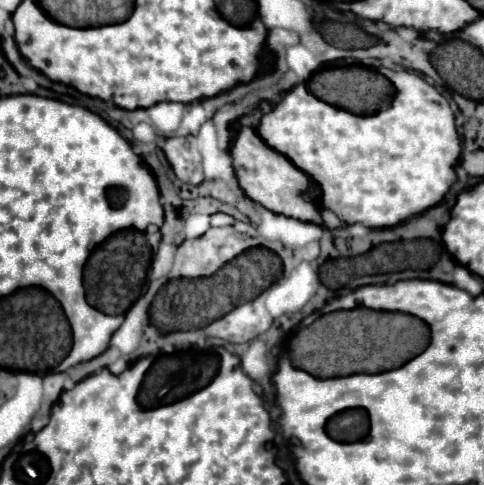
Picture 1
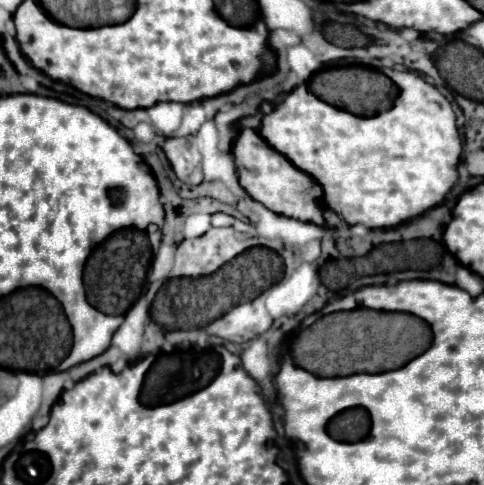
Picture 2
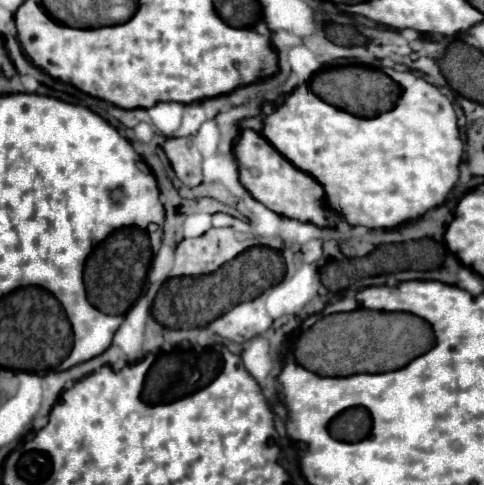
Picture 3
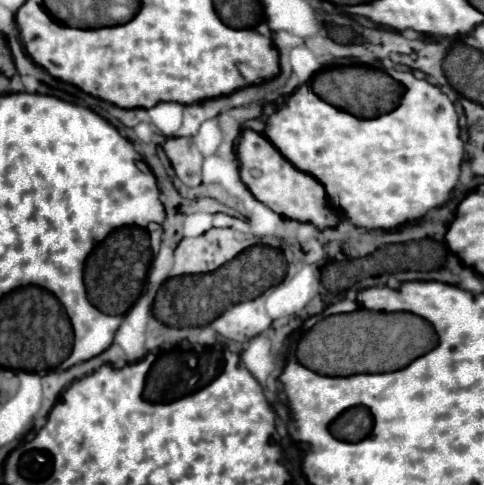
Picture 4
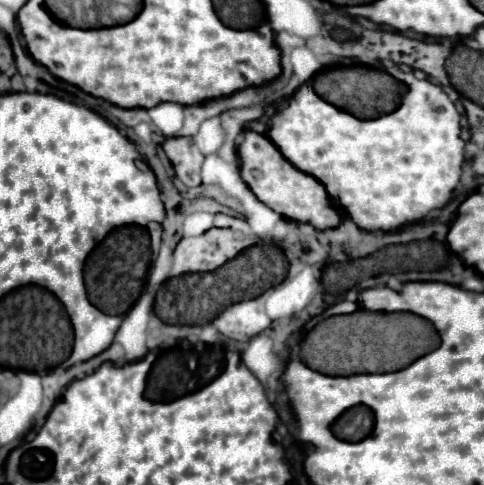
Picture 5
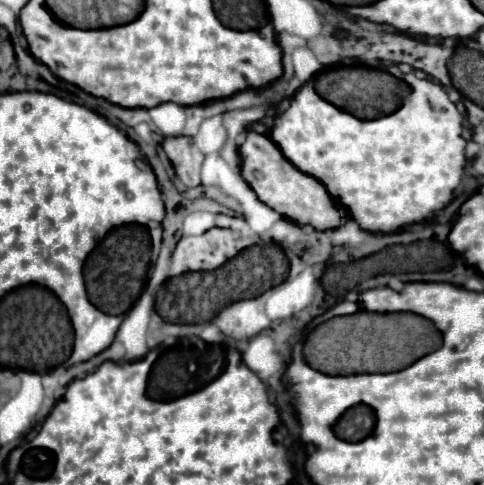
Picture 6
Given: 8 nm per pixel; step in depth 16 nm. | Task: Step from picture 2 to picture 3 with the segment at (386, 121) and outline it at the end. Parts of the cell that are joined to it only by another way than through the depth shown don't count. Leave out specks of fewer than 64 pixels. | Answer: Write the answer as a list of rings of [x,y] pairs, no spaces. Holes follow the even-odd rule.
[[[384,68],[384,72],[404,88],[404,94],[400,96],[398,104],[396,104],[394,110],[390,110],[390,112],[384,112],[384,114],[380,114],[380,116],[376,116],[376,118],[358,118],[358,116],[352,116],[352,114],[348,114],[348,112],[344,112],[344,110],[338,110],[338,108],[326,104],[324,100],[320,100],[320,98],[310,90],[308,84],[302,84],[302,86],[298,86],[298,88],[286,98],[286,102],[284,102],[274,114],[266,116],[266,120],[264,120],[264,130],[262,130],[264,138],[266,138],[282,156],[286,156],[298,170],[310,174],[314,180],[318,180],[318,182],[324,186],[324,190],[326,190],[326,202],[328,202],[328,206],[330,206],[338,216],[342,216],[346,222],[350,222],[350,224],[354,224],[354,226],[364,226],[364,228],[370,228],[370,230],[374,230],[374,228],[382,228],[382,230],[396,228],[396,226],[400,226],[400,224],[404,224],[404,222],[408,222],[408,220],[418,220],[420,216],[424,216],[428,210],[432,210],[432,208],[436,208],[436,206],[442,206],[442,204],[446,202],[450,190],[452,190],[452,188],[456,186],[456,182],[458,182],[458,176],[460,176],[460,162],[462,162],[462,154],[464,154],[464,142],[460,140],[460,130],[458,130],[458,116],[456,116],[456,112],[454,112],[452,102],[450,102],[436,86],[432,86],[432,84],[426,82],[424,78],[418,78],[418,76],[416,76],[414,72],[410,72],[410,70],[402,72],[402,70],[394,70],[394,68]]]

